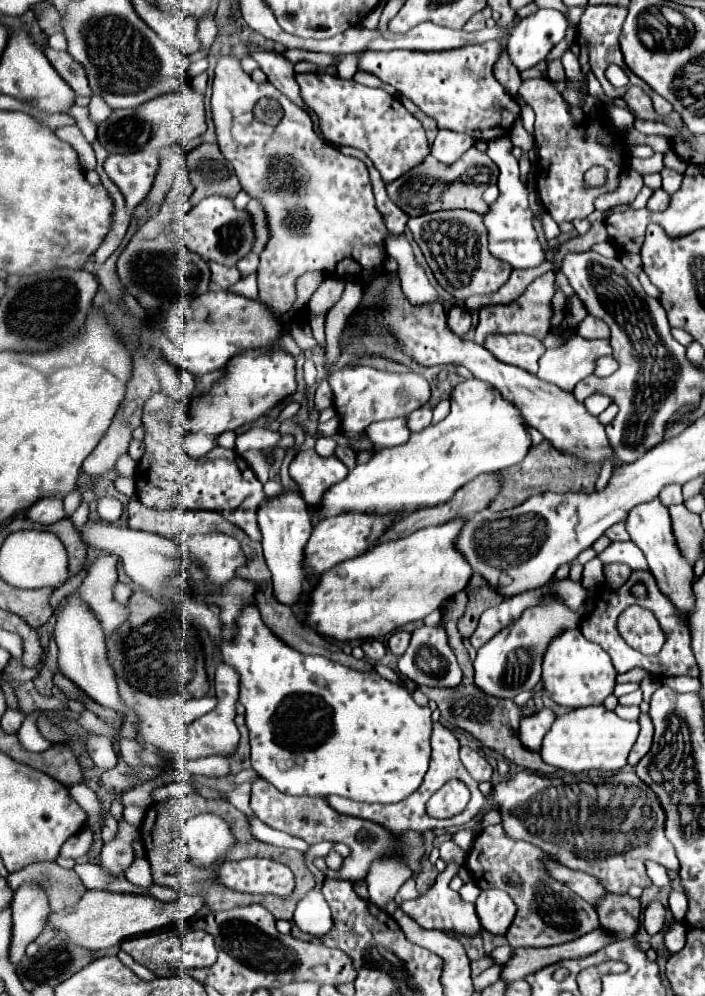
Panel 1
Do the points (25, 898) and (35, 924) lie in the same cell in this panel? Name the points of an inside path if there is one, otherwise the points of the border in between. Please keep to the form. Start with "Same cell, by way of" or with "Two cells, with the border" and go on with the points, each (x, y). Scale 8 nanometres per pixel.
Same cell, by way of (21, 912)

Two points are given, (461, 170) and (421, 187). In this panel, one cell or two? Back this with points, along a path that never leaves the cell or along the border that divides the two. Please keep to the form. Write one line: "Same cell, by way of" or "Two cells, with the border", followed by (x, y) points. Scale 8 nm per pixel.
Same cell, by way of (417, 184)

